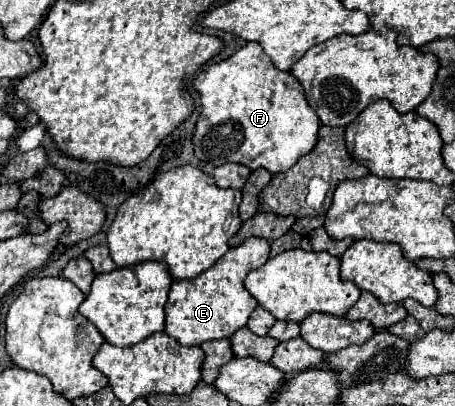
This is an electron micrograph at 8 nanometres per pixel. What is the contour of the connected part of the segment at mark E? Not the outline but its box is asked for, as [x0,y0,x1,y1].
[164,237,270,347]

